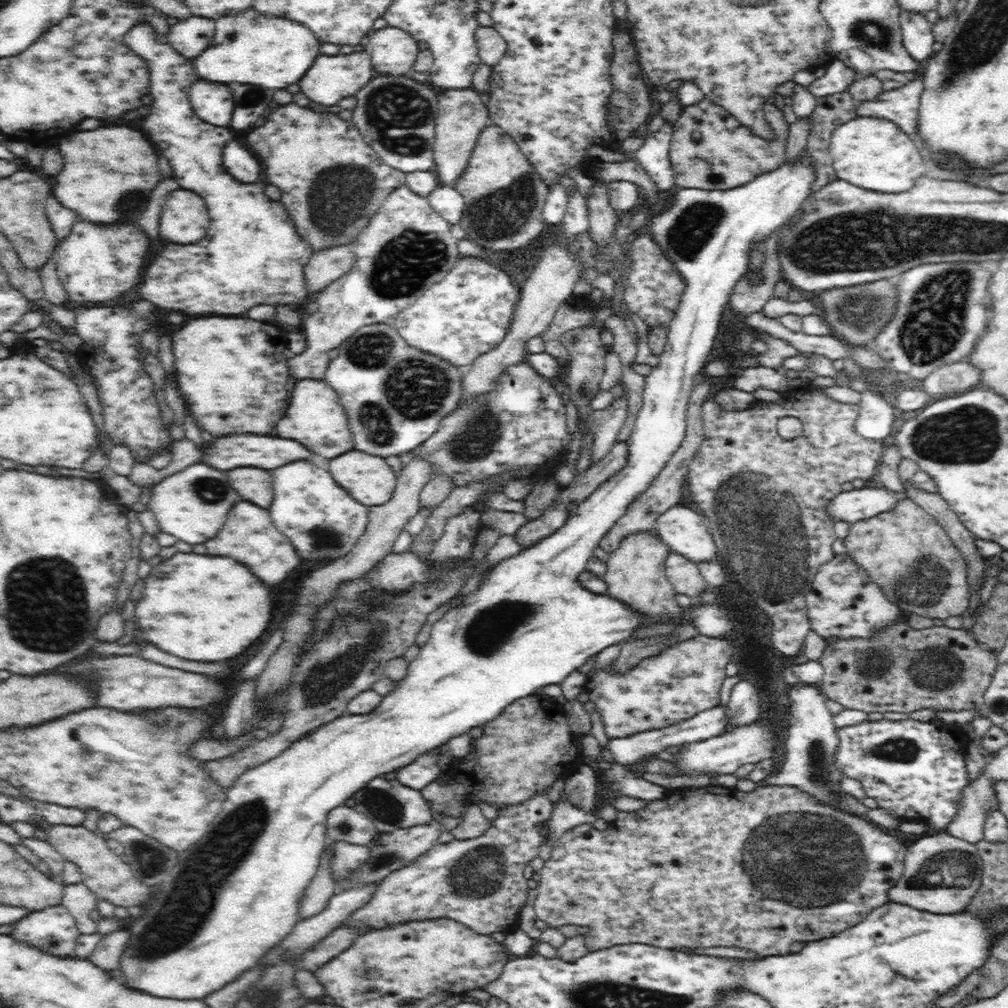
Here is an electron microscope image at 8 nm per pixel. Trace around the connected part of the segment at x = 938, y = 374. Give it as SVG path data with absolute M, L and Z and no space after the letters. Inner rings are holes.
M964 360L941 366L938 370L935 370L930 374L930 380L928 380L928 378L922 379L924 393L930 394L930 396L940 396L940 394L968 392L972 386L976 386L976 374L978 374L978 370L972 368L972 366L973 364L965 362Z

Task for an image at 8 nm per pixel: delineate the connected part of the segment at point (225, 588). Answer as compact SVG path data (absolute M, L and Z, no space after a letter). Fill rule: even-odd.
M180 552L152 567L144 580L146 586L134 608L144 638L182 660L232 658L260 638L271 620L270 590L252 580L248 568L232 558Z

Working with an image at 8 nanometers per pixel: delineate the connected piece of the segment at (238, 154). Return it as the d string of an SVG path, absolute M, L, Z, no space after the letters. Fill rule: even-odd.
M230 142L223 150L223 164L226 171L236 180L252 184L252 182L260 180L260 170L262 168L260 168L258 160L248 154L247 149L244 144Z

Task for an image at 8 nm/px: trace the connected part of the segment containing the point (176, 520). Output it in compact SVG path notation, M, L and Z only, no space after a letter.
M196 463L154 485L147 508L154 512L161 532L193 545L214 538L224 526L230 508L240 500L242 498L230 486L226 472L214 470L208 464Z

